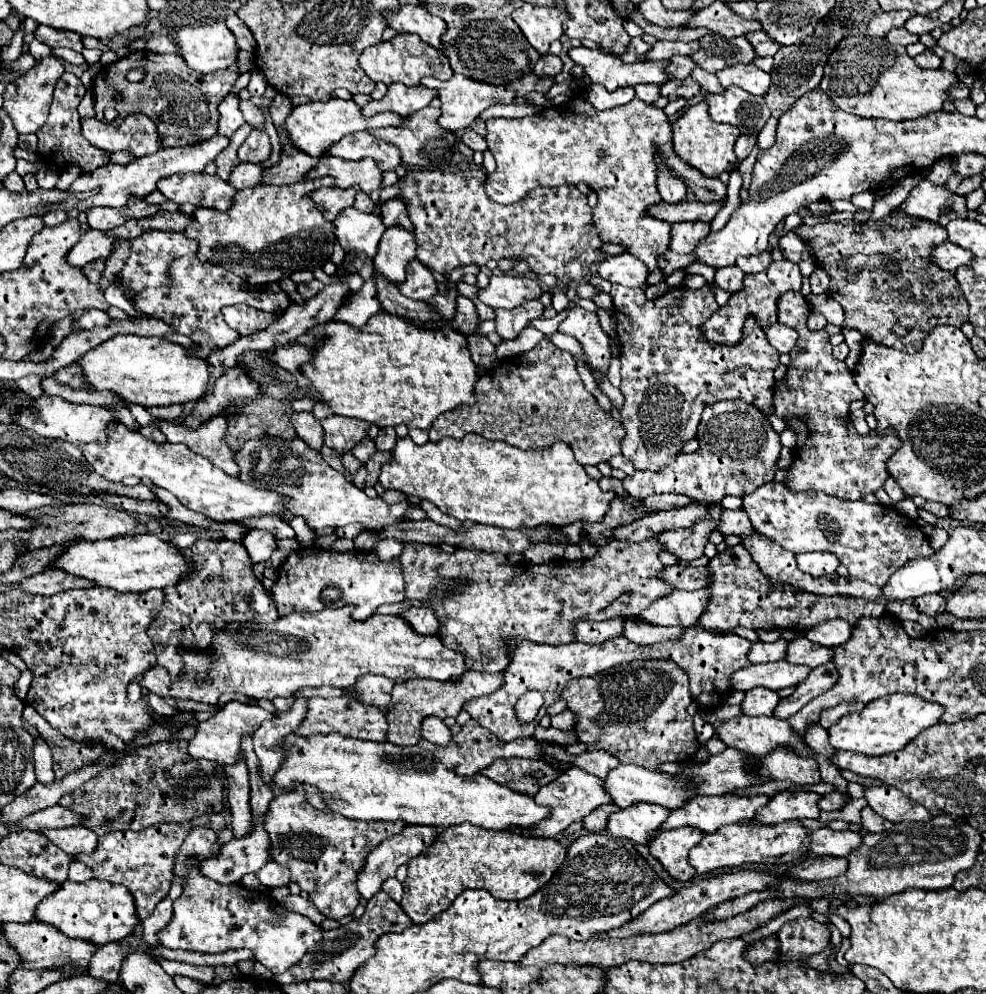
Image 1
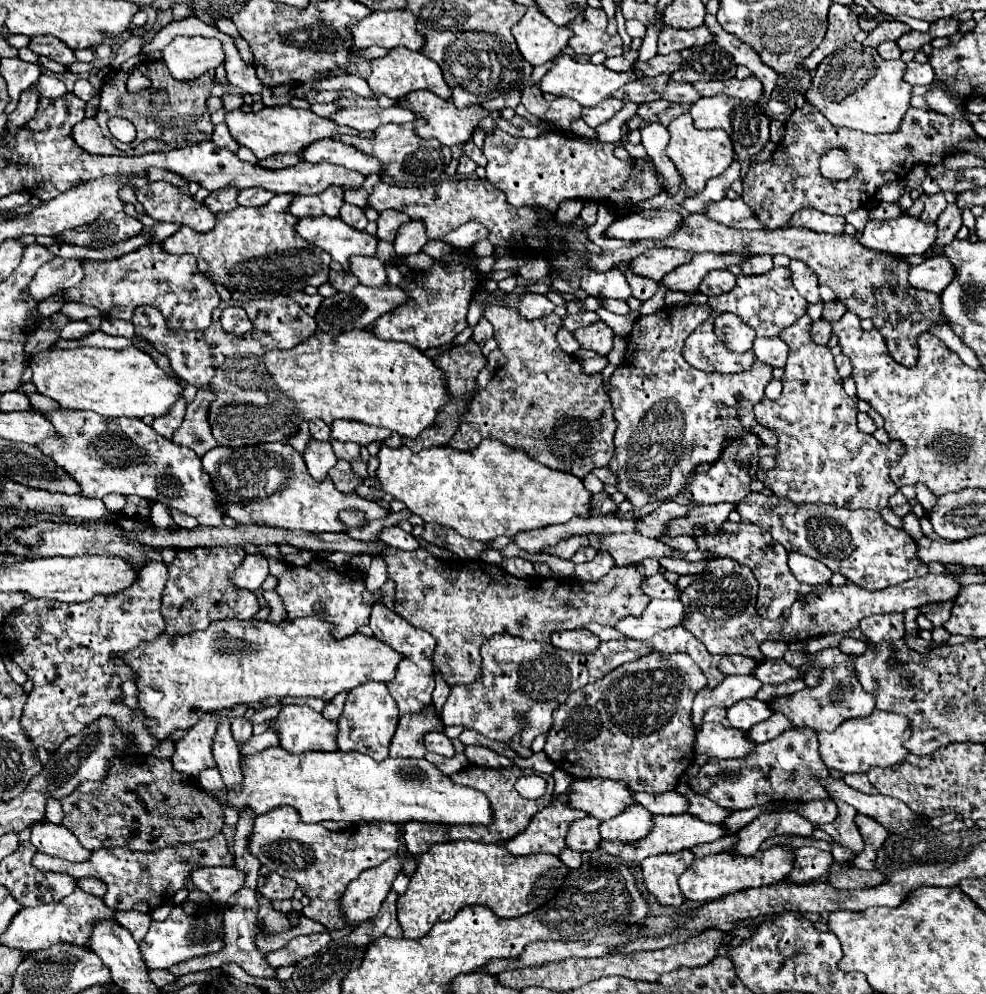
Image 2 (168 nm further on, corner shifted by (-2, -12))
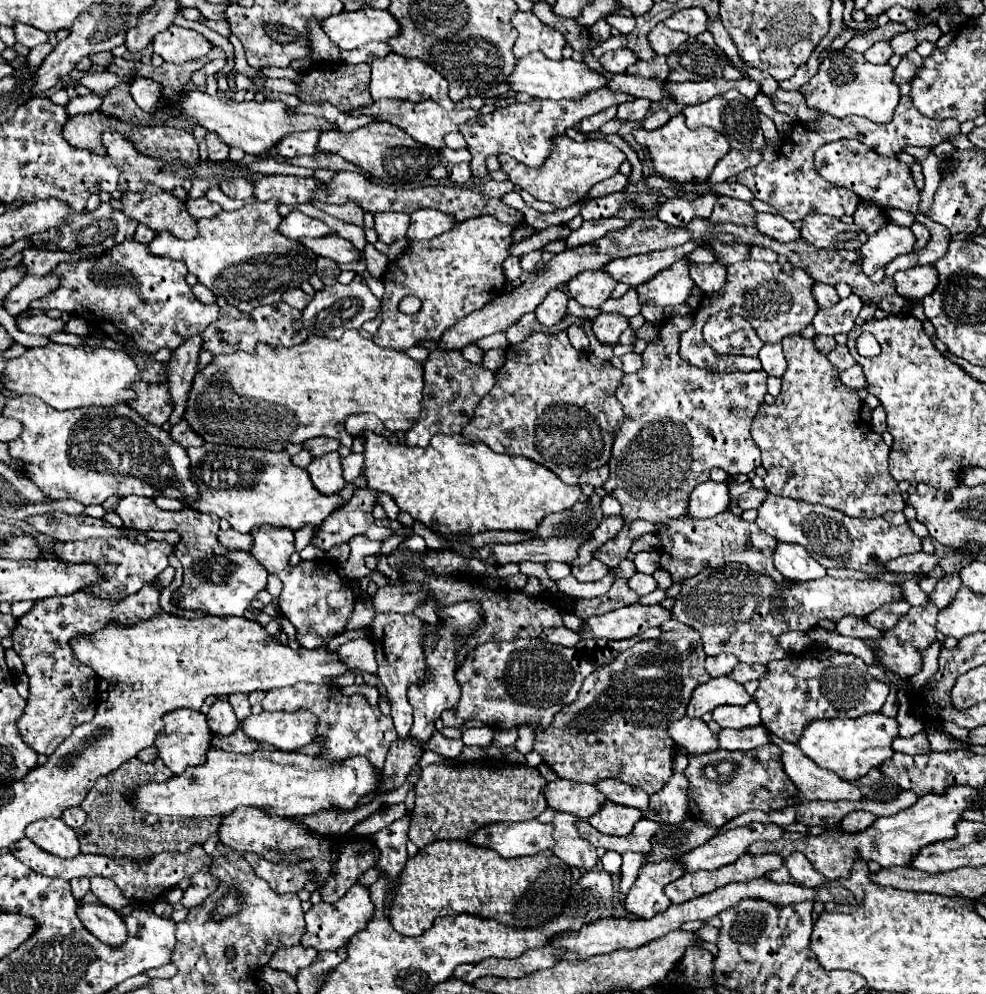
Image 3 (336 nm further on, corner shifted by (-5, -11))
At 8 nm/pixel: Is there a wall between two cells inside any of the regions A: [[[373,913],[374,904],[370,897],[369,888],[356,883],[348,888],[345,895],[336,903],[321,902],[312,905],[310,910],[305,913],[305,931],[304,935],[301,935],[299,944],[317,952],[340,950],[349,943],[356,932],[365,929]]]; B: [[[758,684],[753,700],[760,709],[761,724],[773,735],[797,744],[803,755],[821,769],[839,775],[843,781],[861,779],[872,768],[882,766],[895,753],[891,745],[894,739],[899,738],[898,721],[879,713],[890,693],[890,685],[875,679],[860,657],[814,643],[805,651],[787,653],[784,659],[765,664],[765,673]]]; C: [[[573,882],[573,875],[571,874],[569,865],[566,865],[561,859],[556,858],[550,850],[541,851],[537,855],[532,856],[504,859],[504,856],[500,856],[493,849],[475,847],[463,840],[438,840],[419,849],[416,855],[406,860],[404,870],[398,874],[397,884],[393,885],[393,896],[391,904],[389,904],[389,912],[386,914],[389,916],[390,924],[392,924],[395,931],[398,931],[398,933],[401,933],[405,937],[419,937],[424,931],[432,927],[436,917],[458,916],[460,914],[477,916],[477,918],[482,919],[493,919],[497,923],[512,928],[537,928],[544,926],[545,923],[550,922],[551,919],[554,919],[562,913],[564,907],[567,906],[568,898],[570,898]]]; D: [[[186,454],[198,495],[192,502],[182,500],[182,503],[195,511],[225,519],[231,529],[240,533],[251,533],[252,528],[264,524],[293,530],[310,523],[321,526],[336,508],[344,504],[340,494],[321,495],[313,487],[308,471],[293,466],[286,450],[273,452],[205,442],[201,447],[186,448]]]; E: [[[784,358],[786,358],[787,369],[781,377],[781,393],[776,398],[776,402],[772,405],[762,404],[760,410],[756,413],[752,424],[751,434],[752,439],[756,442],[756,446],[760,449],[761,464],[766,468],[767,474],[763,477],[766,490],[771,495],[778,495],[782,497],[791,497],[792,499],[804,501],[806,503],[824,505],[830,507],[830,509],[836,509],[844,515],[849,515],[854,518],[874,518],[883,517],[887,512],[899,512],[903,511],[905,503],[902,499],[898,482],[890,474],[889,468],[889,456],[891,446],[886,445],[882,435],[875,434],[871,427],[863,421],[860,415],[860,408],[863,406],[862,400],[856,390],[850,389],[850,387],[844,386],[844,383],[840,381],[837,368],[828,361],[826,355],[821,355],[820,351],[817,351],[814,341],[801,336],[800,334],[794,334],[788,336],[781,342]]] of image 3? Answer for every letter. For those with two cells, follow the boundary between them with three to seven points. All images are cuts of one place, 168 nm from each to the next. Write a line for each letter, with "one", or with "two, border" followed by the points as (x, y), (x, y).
A: one
B: two, border (878, 712), (868, 712), (854, 717), (815, 718), (803, 728), (797, 743)
C: one
D: one
E: one

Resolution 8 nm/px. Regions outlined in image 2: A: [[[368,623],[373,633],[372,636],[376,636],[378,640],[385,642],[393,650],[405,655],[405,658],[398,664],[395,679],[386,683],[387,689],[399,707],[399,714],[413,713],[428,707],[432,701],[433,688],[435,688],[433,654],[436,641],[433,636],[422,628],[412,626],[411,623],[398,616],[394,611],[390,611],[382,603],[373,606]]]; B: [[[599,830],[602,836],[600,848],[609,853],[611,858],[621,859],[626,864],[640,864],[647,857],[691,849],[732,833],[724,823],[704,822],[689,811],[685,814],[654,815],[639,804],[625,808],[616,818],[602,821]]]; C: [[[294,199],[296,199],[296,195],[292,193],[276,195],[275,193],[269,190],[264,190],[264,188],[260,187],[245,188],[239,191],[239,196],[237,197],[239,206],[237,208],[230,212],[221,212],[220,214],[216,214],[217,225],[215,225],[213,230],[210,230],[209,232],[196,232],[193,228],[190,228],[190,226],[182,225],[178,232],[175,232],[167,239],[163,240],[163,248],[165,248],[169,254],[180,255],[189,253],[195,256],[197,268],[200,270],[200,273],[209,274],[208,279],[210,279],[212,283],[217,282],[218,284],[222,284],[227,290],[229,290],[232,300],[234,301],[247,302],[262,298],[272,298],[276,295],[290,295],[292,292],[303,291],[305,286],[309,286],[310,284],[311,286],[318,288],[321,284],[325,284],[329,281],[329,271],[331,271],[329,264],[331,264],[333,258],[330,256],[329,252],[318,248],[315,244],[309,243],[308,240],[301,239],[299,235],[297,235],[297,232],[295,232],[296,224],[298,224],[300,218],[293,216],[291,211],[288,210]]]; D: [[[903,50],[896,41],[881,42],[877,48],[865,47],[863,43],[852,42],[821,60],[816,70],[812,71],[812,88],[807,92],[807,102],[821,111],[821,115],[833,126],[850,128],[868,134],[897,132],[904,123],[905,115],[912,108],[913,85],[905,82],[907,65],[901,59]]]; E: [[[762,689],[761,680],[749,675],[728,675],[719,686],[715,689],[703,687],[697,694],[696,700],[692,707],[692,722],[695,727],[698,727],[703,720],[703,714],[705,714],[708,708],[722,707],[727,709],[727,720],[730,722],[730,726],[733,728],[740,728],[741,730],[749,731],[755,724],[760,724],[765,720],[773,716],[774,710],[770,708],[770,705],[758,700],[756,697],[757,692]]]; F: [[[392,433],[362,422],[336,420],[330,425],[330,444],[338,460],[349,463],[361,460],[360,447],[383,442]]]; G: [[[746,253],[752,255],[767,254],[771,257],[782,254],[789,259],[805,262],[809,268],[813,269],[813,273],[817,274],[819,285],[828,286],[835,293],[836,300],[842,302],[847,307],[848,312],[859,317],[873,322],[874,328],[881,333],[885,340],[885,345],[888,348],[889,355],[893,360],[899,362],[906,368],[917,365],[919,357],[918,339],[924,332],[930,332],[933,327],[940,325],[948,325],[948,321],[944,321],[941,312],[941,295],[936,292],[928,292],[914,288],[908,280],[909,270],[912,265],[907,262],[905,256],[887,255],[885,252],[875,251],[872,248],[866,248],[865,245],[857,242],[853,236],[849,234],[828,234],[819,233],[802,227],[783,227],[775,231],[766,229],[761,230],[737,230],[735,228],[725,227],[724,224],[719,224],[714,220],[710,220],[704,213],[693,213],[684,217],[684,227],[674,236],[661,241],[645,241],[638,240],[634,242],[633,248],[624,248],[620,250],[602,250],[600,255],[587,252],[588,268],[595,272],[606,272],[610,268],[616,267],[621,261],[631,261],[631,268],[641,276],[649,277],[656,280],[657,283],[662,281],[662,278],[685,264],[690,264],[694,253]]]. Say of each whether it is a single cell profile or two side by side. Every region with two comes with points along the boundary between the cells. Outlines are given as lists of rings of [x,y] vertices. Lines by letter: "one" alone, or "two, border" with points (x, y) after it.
A: one
B: two, border (654, 815), (652, 829), (647, 835), (635, 842), (624, 843), (621, 841), (602, 840)
C: two, border (276, 195), (273, 195), (260, 205), (239, 205)
D: two, border (876, 49), (886, 59), (900, 58)
E: two, border (755, 697), (740, 699), (727, 709)
F: two, border (330, 439), (354, 442), (360, 446)
G: two, border (693, 253), (681, 247), (654, 245), (638, 254), (632, 261)

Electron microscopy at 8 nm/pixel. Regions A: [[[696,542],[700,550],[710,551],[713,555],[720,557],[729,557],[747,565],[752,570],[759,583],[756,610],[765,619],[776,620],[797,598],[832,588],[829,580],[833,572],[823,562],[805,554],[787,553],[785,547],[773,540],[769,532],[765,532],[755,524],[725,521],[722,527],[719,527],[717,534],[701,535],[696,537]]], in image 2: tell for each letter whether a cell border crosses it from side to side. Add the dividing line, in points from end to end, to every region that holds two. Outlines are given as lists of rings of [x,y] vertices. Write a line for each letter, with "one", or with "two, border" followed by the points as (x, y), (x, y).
A: two, border (788, 553), (788, 568), (796, 579), (809, 586), (817, 586), (826, 581), (829, 582)

